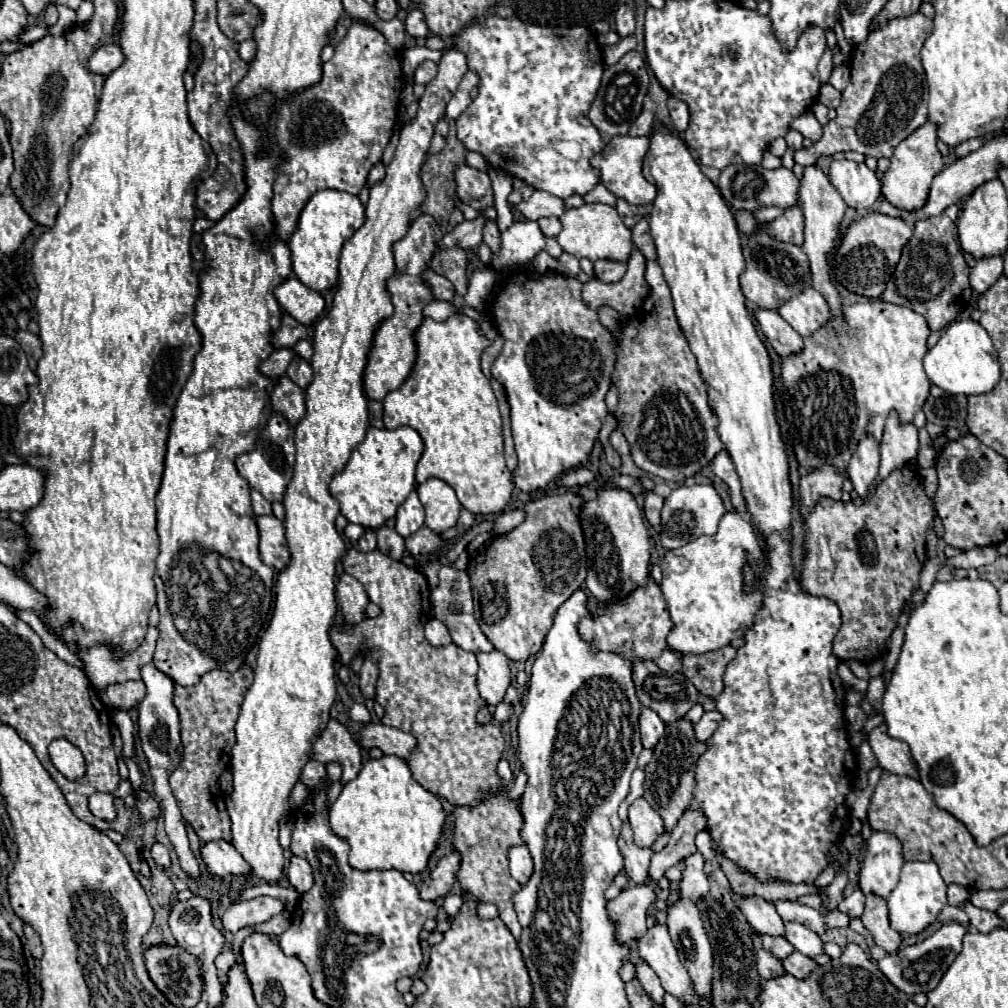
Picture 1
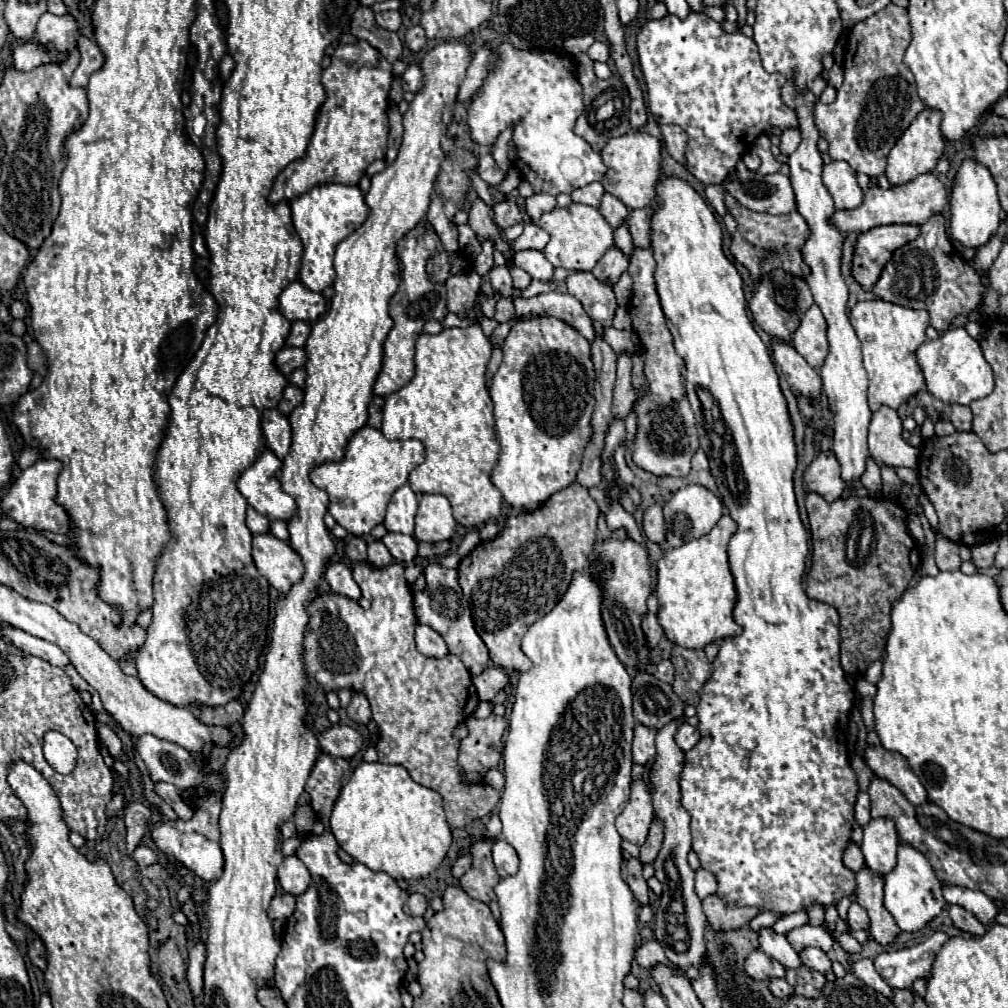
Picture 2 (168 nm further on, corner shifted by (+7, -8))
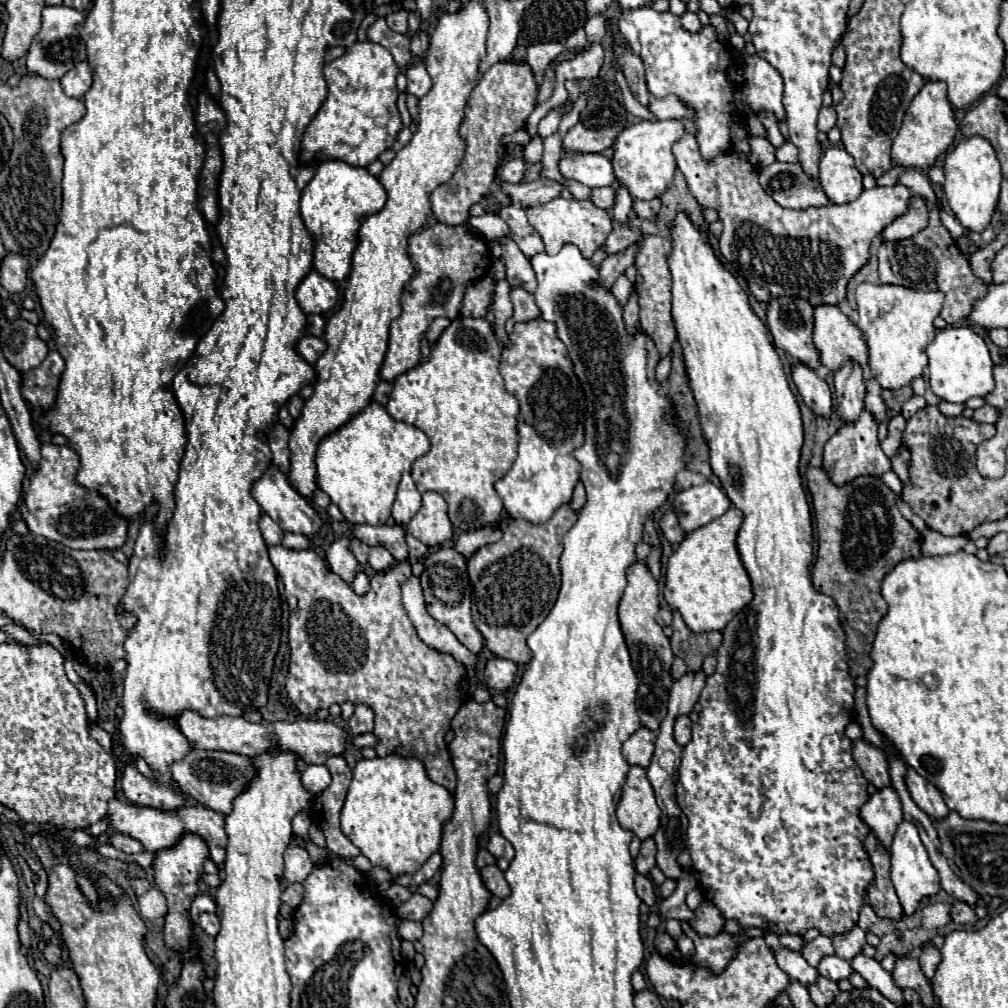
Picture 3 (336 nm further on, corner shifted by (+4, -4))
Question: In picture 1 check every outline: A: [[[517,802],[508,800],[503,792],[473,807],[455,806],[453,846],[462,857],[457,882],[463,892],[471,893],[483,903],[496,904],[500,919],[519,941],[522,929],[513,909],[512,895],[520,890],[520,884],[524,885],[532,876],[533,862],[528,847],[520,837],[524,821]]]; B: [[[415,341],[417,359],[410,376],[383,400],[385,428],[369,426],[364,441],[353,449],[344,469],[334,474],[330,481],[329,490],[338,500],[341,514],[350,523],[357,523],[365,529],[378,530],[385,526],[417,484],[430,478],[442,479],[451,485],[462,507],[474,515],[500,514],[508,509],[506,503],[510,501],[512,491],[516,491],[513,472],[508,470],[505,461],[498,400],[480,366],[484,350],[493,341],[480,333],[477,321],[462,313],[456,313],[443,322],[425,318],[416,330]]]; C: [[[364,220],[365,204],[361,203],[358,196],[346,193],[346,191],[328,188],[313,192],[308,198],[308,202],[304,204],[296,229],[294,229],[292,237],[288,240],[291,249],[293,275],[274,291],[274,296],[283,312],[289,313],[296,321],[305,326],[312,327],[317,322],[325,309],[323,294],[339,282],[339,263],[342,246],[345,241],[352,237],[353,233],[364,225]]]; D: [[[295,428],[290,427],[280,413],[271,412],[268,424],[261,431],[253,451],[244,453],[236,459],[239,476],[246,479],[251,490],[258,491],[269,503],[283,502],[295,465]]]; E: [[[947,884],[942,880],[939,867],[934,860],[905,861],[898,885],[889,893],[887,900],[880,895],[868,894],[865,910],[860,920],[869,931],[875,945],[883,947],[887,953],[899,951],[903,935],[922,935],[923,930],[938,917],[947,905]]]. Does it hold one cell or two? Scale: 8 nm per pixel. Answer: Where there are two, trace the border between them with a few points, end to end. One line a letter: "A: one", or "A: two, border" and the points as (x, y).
A: two, border (523, 844), (514, 844), (506, 852), (508, 872), (515, 880), (521, 883)
B: two, border (385, 428), (407, 425), (419, 434), (424, 448), (415, 467), (414, 479), (417, 483)
C: two, border (293, 275), (313, 290), (323, 293)
D: one
E: two, border (887, 900), (886, 905), (890, 925), (902, 935)

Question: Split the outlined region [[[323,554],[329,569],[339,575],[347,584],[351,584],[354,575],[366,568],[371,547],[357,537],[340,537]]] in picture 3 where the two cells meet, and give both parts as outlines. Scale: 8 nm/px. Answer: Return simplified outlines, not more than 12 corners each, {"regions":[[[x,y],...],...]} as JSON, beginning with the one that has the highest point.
{"regions":[[[348,537],[334,540],[323,554],[329,569],[351,584],[361,570]],[[353,537],[350,549],[360,568],[366,568],[371,547]]]}

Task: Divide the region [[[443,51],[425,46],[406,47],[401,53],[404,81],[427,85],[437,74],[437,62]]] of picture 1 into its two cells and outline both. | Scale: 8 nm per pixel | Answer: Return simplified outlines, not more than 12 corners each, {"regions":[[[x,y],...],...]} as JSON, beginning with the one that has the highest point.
{"regions":[[[425,46],[401,53],[404,81],[413,82],[418,65],[438,62],[443,51]],[[423,61],[414,73],[415,84],[427,85],[437,74],[437,62]]]}

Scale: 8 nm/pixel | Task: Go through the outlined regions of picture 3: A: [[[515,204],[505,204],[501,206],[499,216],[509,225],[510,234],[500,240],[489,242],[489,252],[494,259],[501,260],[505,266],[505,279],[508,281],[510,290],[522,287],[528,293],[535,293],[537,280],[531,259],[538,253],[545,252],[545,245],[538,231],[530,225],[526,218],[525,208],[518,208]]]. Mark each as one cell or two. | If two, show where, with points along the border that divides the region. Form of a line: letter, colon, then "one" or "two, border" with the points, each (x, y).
A: two, border (510, 233), (517, 248), (530, 260)

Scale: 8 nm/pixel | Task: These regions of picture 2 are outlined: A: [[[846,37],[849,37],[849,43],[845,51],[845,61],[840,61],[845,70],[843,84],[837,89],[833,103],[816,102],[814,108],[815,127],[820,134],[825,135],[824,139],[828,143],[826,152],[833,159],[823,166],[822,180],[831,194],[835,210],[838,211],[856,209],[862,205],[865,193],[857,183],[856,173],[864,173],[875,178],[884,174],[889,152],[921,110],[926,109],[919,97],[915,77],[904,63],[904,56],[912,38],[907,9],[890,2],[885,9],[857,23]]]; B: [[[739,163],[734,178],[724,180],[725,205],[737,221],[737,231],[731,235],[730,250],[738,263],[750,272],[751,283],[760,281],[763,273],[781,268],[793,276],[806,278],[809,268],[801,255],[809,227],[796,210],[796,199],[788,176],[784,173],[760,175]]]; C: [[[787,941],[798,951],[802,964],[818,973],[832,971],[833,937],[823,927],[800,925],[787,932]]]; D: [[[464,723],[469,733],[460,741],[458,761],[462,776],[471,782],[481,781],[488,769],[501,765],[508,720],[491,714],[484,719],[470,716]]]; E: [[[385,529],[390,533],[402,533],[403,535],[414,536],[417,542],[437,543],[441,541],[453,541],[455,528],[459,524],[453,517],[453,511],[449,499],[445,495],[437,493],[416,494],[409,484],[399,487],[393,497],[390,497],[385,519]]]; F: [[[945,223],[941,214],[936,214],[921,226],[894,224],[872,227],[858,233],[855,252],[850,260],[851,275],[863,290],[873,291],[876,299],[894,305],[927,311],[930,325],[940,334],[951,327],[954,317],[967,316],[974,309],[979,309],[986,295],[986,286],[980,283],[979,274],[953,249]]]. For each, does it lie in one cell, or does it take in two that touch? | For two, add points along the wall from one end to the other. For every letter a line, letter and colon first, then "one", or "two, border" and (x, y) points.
A: two, border (832, 161), (844, 160), (856, 172)
B: two, border (724, 194), (730, 194), (742, 206), (751, 210), (776, 215), (796, 210)
C: two, border (798, 951), (804, 946), (809, 945), (816, 946), (830, 954)
D: one
E: two, border (419, 495), (414, 516), (414, 535)
F: two, border (920, 226), (918, 234), (914, 238), (899, 246), (892, 253), (874, 283), (872, 290)

